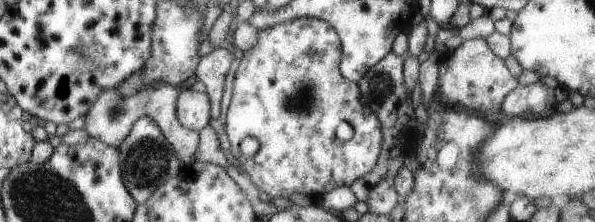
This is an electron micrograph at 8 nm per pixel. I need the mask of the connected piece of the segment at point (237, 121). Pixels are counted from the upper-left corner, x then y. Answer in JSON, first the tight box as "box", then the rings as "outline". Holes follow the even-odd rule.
{"box":[224,17,382,200],"outline":[[[297,17],[256,33],[256,44],[242,52],[232,81],[232,95],[224,123],[231,155],[257,189],[272,199],[299,192],[318,200],[334,188],[350,186],[375,166],[382,132],[372,110],[359,103],[358,84],[343,78],[339,72],[340,38],[333,25],[317,17]],[[341,120],[345,120],[352,130],[351,138],[343,142],[335,135],[335,128]],[[246,136],[258,142],[258,150],[253,156],[243,155],[238,149]]]}

